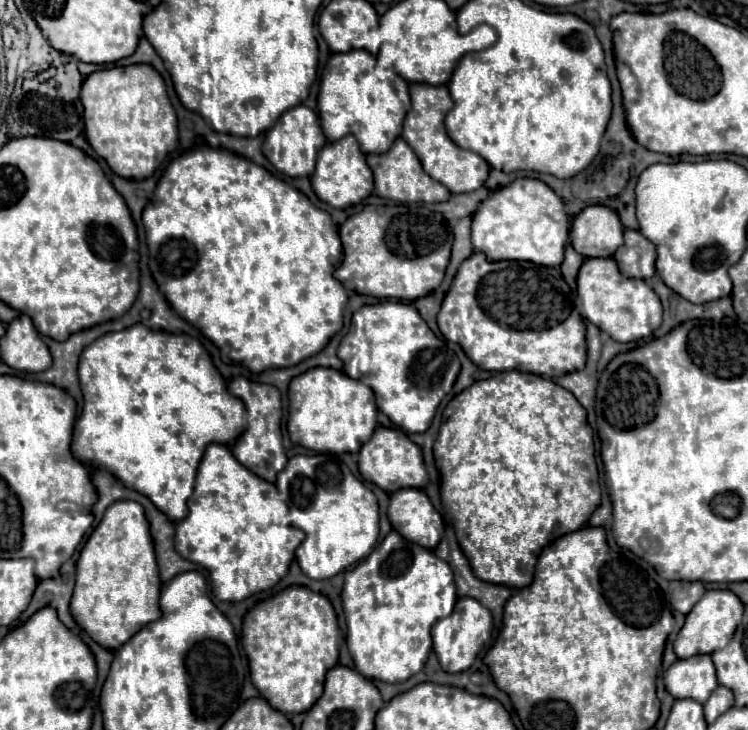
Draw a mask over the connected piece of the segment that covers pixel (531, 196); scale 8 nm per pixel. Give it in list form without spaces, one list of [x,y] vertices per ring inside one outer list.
[[[515,179],[493,191],[475,211],[471,225],[471,243],[491,261],[513,259],[531,261],[545,267],[557,267],[563,261],[563,249],[569,235],[569,217],[557,193],[537,179]]]

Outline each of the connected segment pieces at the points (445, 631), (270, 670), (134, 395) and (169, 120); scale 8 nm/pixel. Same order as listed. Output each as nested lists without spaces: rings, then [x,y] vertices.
[[[471,597],[457,599],[455,611],[451,613],[451,617],[439,619],[439,623],[435,623],[435,627],[431,629],[433,651],[437,653],[437,659],[443,667],[443,671],[459,673],[459,671],[469,669],[473,665],[479,649],[489,641],[491,627],[493,627],[493,619],[491,619],[491,613],[487,607],[483,607],[477,599],[471,599]]]
[[[291,585],[259,601],[243,619],[243,649],[249,657],[251,683],[271,707],[283,713],[303,713],[323,693],[325,673],[337,663],[337,615],[329,599],[301,585]]]
[[[141,323],[131,325],[131,327],[127,327],[123,331],[117,331],[117,333],[105,333],[103,337],[95,339],[89,347],[85,347],[85,351],[81,353],[79,381],[81,381],[81,391],[83,391],[85,403],[83,403],[83,413],[77,419],[75,431],[73,431],[73,445],[71,445],[73,455],[81,463],[87,463],[87,465],[93,465],[93,467],[103,467],[103,469],[111,471],[123,485],[127,485],[127,487],[143,493],[145,497],[149,497],[155,503],[155,507],[159,511],[163,511],[171,521],[181,521],[187,515],[187,499],[193,493],[195,471],[197,471],[197,465],[201,461],[201,455],[203,455],[205,447],[209,443],[231,445],[245,431],[245,425],[247,425],[247,411],[243,407],[243,401],[229,393],[227,381],[221,377],[221,373],[211,363],[209,353],[203,349],[203,345],[195,337],[191,337],[187,333],[177,333],[175,335],[175,333],[167,333],[167,331],[153,331],[153,329],[149,329]]]
[[[145,63],[127,65],[127,67],[111,67],[101,69],[85,77],[83,87],[83,107],[85,107],[85,135],[91,147],[99,157],[107,161],[107,165],[125,179],[147,179],[153,171],[163,163],[169,151],[177,147],[177,115],[167,97],[163,77]]]

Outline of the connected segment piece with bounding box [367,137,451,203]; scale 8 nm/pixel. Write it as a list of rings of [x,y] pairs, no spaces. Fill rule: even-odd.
[[[403,137],[395,139],[391,149],[385,151],[383,155],[367,155],[367,163],[373,169],[375,195],[379,195],[379,197],[385,197],[385,199],[391,199],[391,201],[399,201],[399,203],[413,203],[413,201],[437,203],[437,201],[447,201],[451,197],[447,187],[443,187],[439,181],[431,179],[423,171],[419,159],[415,157],[413,149],[405,143]],[[415,161],[417,161],[417,169],[415,169]]]

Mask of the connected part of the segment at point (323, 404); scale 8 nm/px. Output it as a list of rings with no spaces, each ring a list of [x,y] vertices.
[[[313,367],[289,383],[287,431],[293,443],[319,453],[357,453],[377,427],[371,387],[331,367]]]

